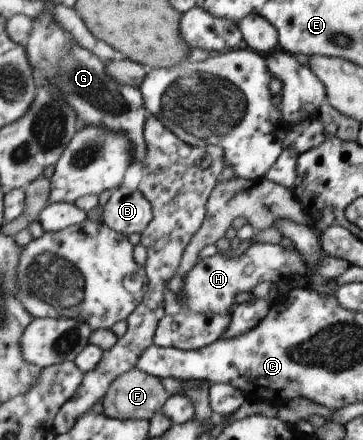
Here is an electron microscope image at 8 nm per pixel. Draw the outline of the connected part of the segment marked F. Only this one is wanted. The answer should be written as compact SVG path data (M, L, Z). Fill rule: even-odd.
M136 368L117 376L108 384L107 394L102 398L102 414L113 419L142 419L149 421L152 416L161 410L162 405L169 397L164 390L160 379Z

